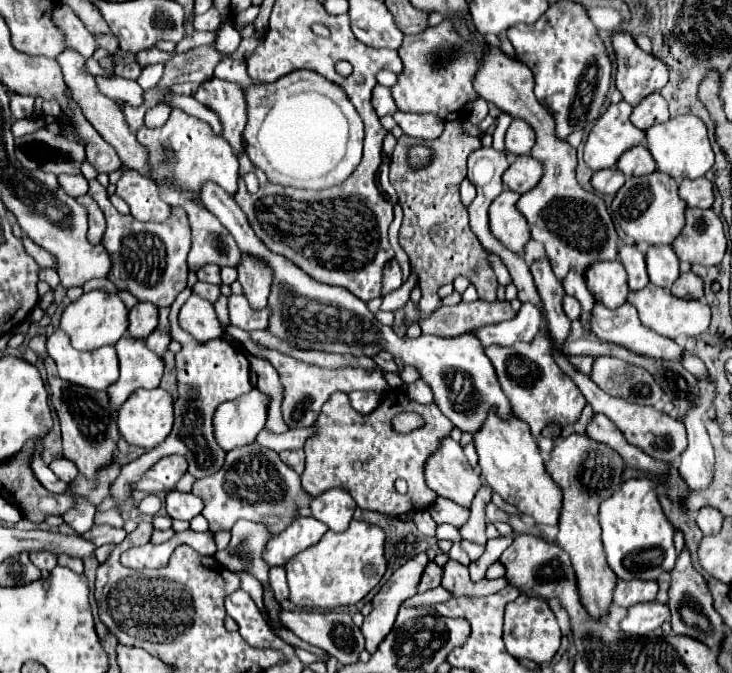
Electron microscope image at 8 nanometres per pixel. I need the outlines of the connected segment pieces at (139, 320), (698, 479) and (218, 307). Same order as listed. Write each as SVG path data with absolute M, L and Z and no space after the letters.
M137 302L129 310L129 336L143 340L157 328L157 306L149 302Z
M709 384L707 390L701 392L701 398L695 404L695 408L691 408L683 418L689 446L679 458L679 474L687 482L687 486L697 492L707 490L713 482L715 456L713 456L713 446L709 442L709 434L703 426L703 414L711 406L711 400L713 400L713 386Z
M221 294L213 305L220 322L225 325L231 324L229 320L227 297Z

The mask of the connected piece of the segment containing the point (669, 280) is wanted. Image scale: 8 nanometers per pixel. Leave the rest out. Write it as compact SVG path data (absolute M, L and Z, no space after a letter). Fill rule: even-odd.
M649 246L645 254L647 274L651 284L661 286L665 290L671 288L675 278L679 276L679 260L671 246Z

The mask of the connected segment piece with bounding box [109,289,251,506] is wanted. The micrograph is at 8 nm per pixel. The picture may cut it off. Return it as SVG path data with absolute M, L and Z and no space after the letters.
M184 289L179 293L170 306L169 324L170 333L173 340L181 342L181 352L175 354L175 370L177 370L177 392L179 398L175 400L175 424L171 434L165 438L165 442L161 442L159 446L151 448L149 452L145 452L143 456L139 456L137 460L129 462L127 466L121 468L121 474L115 478L115 482L111 484L109 492L111 498L115 500L115 504L123 504L131 498L131 490L133 484L139 482L143 478L143 474L161 458L167 454L183 454L189 462L188 472L193 474L195 478L205 478L215 474L217 470L221 470L223 462L225 462L225 450L221 450L221 446L217 446L215 434L213 434L213 414L217 410L217 406L225 400L233 400L245 392L251 390L249 384L249 360L247 356L237 350L233 344L217 344L217 340L209 340L209 342L197 342L189 332L185 332L177 317L180 308L187 301L192 292L190 289Z

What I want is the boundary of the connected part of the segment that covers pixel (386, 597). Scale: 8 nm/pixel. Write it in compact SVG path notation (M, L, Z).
M417 554L417 558L409 558L409 562L399 566L373 598L373 612L365 616L361 626L361 632L367 640L365 648L369 654L377 650L377 646L385 640L385 636L393 628L401 602L417 594L417 584L427 562L429 562L427 554Z

